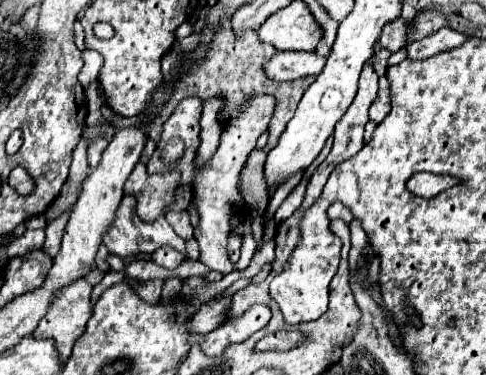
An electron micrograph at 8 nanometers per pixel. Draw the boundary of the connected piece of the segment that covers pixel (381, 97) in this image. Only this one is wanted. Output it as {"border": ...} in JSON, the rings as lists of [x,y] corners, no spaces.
{"border":[[[386,75],[379,78],[378,85],[377,99],[373,101],[371,113],[369,113],[369,117],[371,117],[375,123],[381,123],[381,121],[385,119],[385,115],[389,113],[389,107],[391,107],[390,84]]]}

